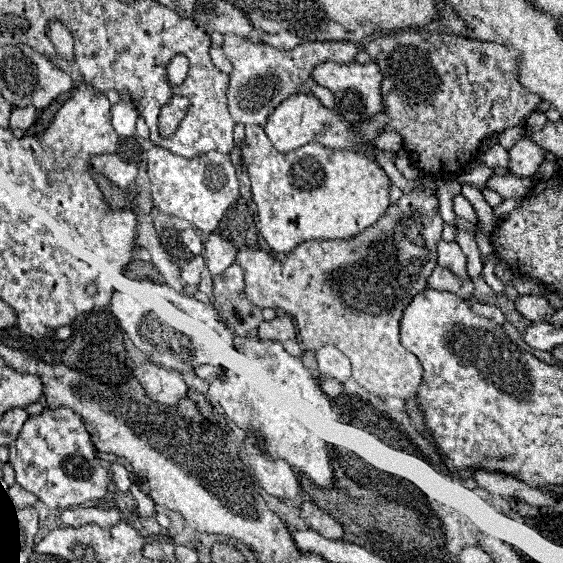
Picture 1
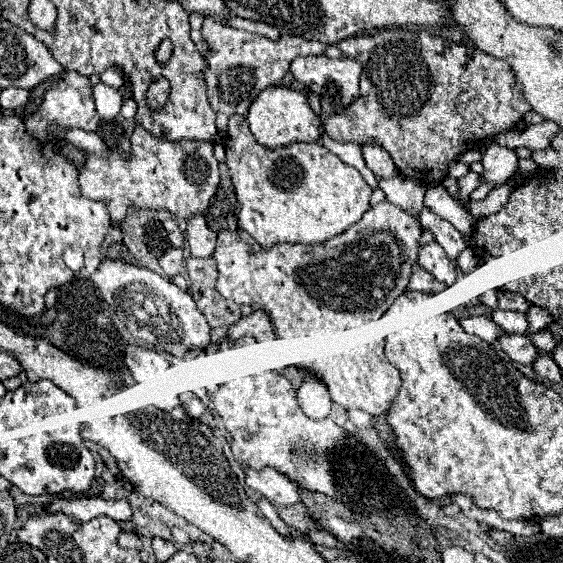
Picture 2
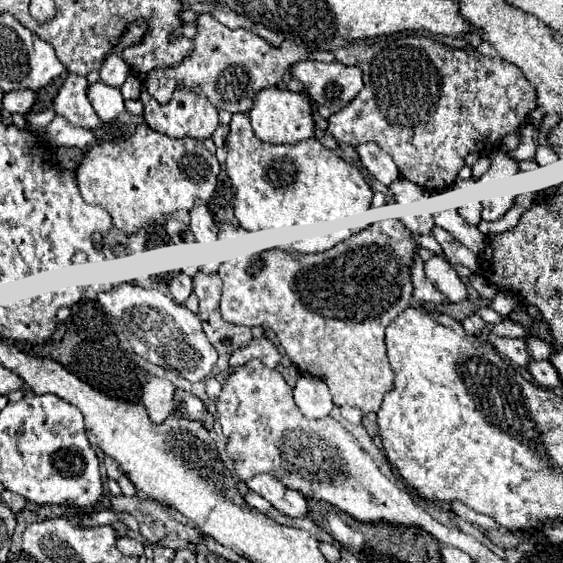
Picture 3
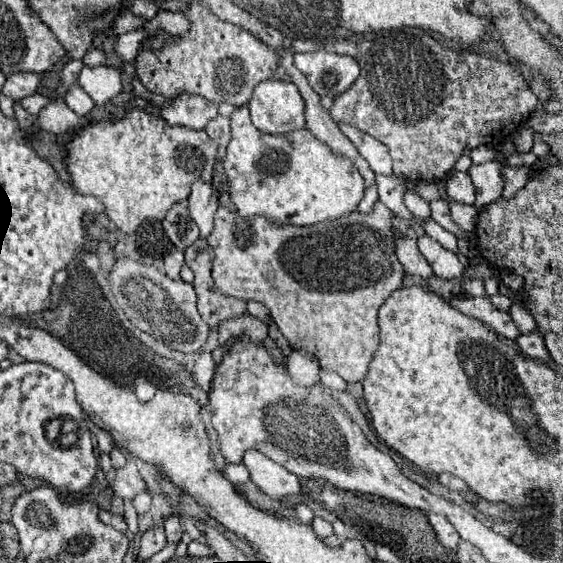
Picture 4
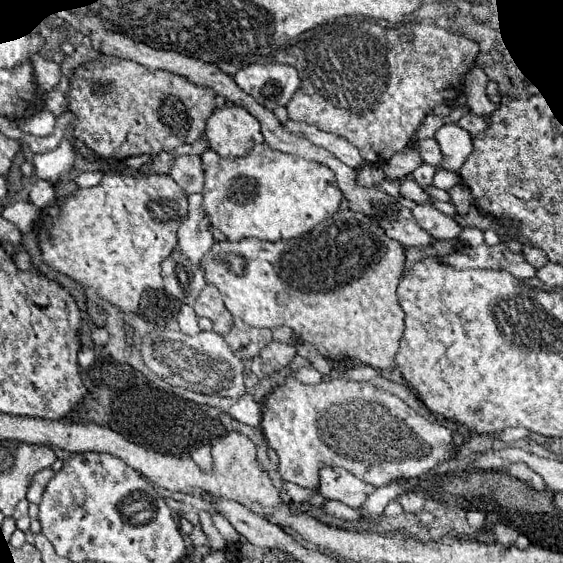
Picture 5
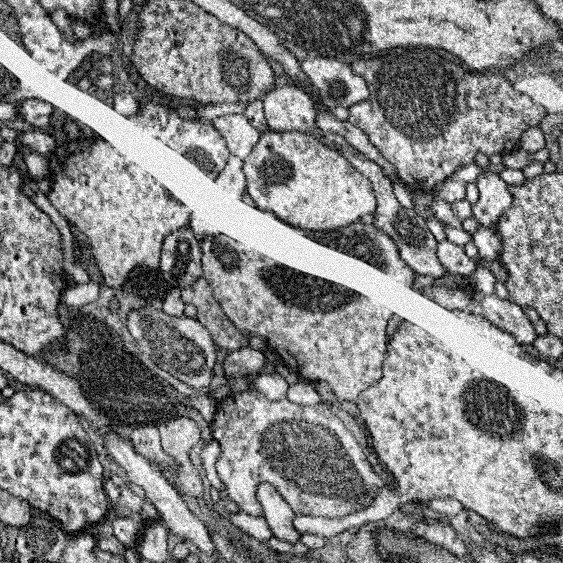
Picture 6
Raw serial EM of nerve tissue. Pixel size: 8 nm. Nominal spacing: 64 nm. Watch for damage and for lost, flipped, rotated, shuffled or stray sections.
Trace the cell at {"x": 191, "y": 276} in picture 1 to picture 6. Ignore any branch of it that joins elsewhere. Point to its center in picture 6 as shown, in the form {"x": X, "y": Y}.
{"x": 173, "y": 306}

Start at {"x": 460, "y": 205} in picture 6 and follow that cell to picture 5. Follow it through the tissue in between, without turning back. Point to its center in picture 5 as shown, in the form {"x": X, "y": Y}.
{"x": 424, "y": 175}

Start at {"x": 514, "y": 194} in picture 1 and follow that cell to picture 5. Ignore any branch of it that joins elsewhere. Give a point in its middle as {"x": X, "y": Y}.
{"x": 432, "y": 153}

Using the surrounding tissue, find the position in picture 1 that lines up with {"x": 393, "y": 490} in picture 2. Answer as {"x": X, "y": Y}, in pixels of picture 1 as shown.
{"x": 406, "y": 486}

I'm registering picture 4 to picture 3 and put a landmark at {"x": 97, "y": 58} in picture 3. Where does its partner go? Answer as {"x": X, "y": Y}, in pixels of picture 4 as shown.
{"x": 96, "y": 45}

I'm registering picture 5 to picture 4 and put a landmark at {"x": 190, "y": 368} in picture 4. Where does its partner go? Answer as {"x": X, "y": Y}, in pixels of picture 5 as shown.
{"x": 235, "y": 409}

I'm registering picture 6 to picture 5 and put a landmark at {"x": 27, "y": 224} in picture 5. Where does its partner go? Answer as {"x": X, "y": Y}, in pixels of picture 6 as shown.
{"x": 51, "y": 156}

